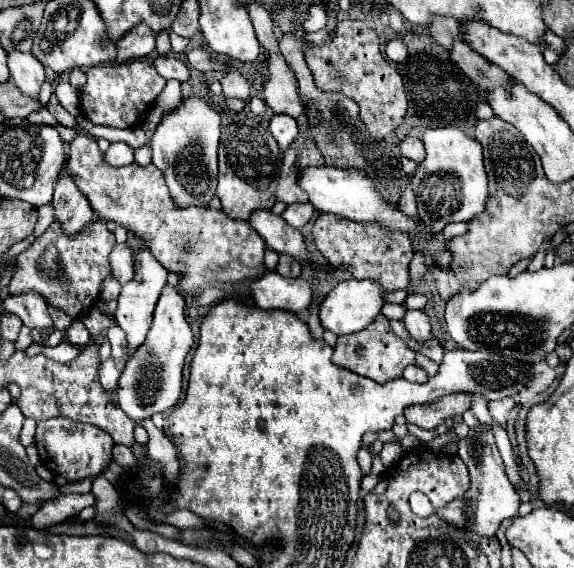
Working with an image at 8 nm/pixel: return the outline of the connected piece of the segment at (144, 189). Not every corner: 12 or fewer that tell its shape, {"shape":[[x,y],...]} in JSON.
{"shape":[[86,135],[68,175],[138,235],[180,293],[264,275],[264,239],[178,207],[154,165],[112,167]]}

